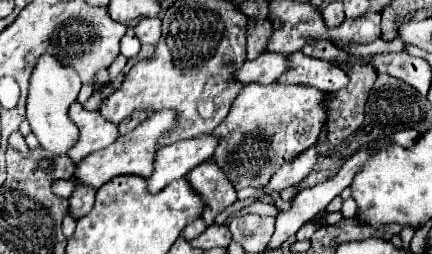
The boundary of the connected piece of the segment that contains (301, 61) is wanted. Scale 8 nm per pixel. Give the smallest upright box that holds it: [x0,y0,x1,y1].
[278,51,350,91]

